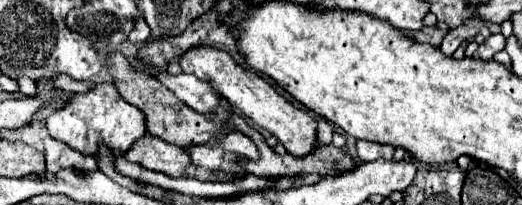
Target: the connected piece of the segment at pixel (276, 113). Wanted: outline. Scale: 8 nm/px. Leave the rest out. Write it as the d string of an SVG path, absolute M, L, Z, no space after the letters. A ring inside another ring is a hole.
M196 46L182 54L180 66L186 74L196 74L198 78L212 82L220 90L220 94L224 94L224 98L230 100L234 108L248 116L256 126L276 136L290 154L304 156L316 148L316 118L312 118L310 112L294 106L288 98L278 94L276 88L268 80L258 76L254 70L234 62L234 58L228 52L212 46Z

